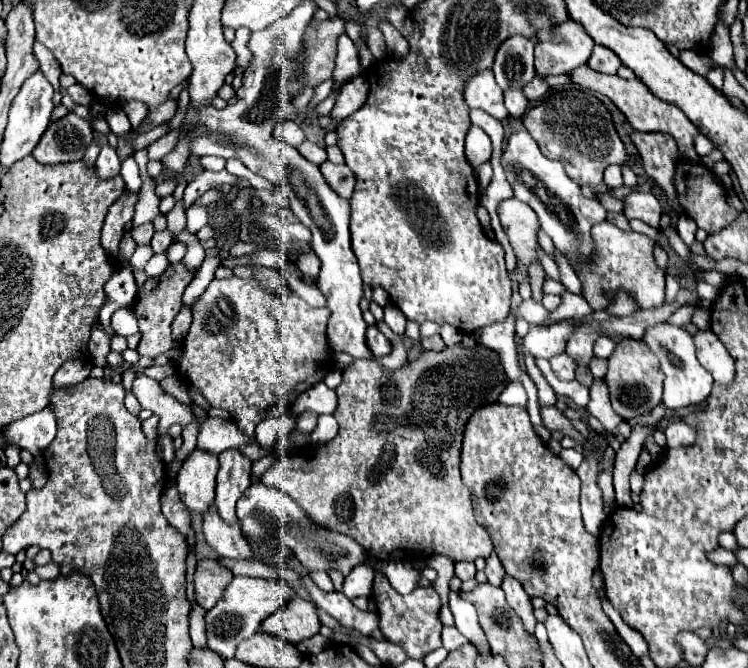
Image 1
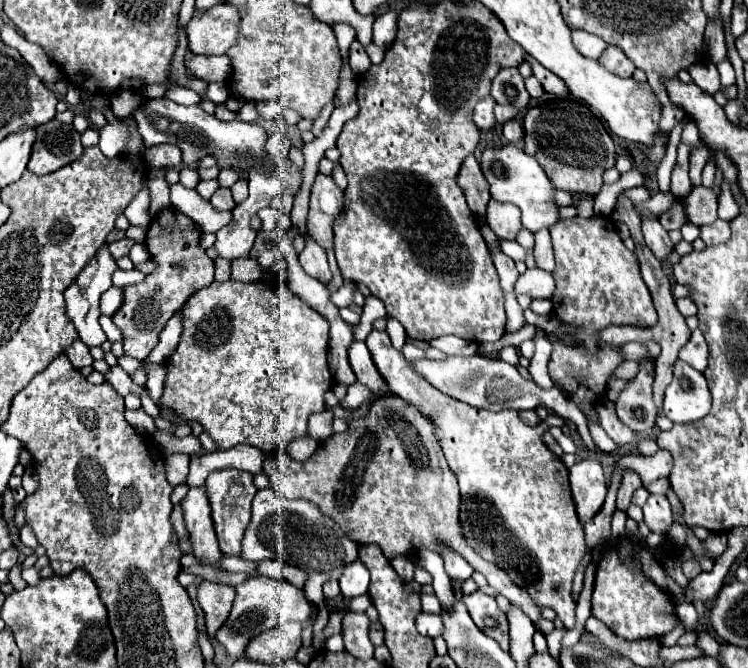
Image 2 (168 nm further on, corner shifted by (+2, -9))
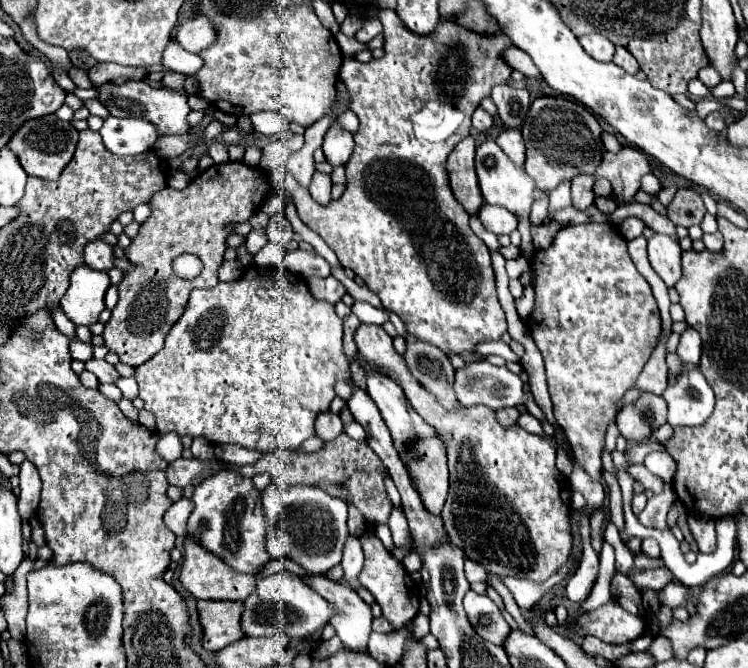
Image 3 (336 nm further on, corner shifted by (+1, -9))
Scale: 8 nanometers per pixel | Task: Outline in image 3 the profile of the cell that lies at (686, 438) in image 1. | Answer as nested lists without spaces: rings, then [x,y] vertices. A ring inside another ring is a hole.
[[[653,451],[653,453],[649,453],[649,455],[645,457],[645,467],[647,467],[653,475],[661,477],[665,483],[671,483],[671,481],[673,481],[673,475],[675,475],[675,471],[677,471],[673,457],[671,457],[669,453],[665,453],[665,451]]]

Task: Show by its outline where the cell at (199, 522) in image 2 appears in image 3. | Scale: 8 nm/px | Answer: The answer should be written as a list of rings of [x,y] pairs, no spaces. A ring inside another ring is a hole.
[[[193,541],[185,543],[185,559],[181,565],[179,581],[191,593],[191,597],[197,601],[201,601],[201,599],[207,599],[207,601],[245,601],[251,595],[251,591],[255,589],[255,577],[235,573],[233,569],[229,569],[227,563],[223,563],[219,557],[211,557],[211,553],[207,549],[203,549],[201,545],[195,545]]]

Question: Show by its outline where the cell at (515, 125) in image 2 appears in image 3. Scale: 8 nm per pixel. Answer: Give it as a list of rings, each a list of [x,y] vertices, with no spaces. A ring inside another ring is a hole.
[[[505,129],[495,143],[503,149],[503,153],[507,153],[507,157],[511,157],[511,161],[515,161],[515,165],[523,167],[525,163],[525,145],[523,145],[523,137],[519,129]]]

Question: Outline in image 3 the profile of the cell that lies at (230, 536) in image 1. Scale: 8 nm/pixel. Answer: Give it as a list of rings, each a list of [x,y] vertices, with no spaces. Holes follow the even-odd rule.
[[[325,575],[307,577],[309,585],[317,589],[319,595],[323,595],[331,605],[339,609],[339,615],[331,619],[331,625],[337,631],[337,637],[347,645],[349,649],[365,647],[371,633],[371,607],[357,595],[357,591],[345,583],[337,583],[327,579]]]

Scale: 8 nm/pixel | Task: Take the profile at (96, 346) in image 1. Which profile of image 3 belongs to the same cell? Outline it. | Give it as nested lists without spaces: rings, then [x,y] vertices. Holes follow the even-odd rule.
[[[79,265],[71,273],[71,283],[61,299],[61,309],[75,325],[91,325],[105,309],[105,291],[111,285],[105,271],[95,271],[87,265]]]

